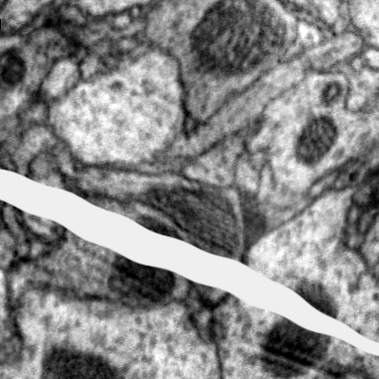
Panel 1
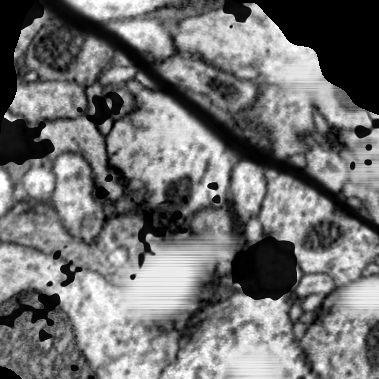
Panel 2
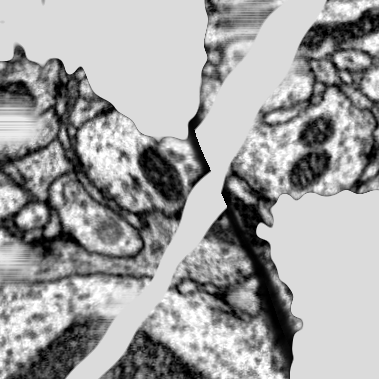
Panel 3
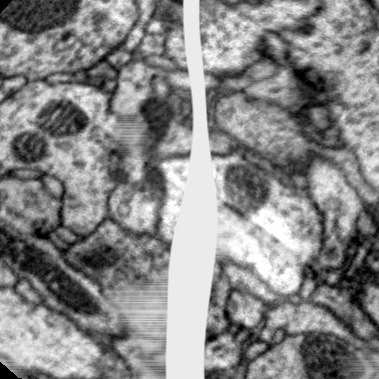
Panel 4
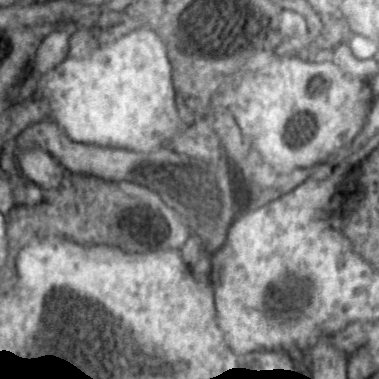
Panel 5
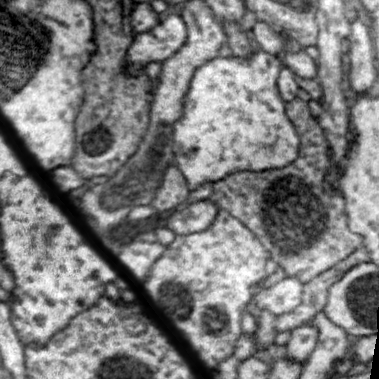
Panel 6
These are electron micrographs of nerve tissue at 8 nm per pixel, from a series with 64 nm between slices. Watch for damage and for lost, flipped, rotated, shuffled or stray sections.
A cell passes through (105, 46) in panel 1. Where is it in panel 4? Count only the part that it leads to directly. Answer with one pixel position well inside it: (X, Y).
(244, 310)

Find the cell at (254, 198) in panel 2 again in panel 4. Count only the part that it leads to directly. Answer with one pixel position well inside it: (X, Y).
(132, 207)

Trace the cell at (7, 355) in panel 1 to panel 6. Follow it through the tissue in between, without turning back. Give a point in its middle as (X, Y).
(105, 145)

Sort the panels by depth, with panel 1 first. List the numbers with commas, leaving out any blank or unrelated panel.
1, 5, 6, 2, 3, 4

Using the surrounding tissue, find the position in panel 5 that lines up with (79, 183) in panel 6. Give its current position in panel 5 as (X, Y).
(196, 238)

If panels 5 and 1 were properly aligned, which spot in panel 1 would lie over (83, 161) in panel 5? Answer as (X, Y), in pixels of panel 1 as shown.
(97, 183)

